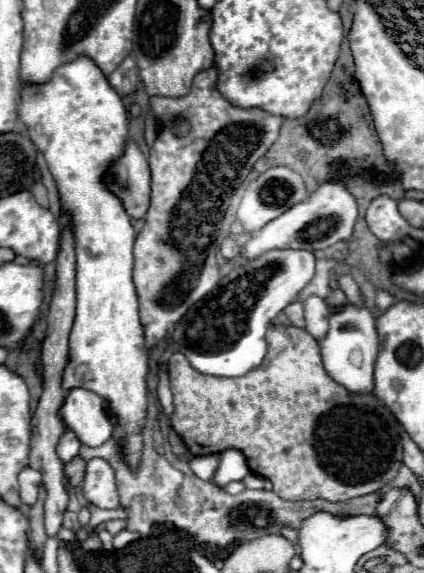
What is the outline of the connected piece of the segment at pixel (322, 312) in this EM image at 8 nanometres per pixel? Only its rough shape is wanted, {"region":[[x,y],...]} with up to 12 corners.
{"region":[[320,297],[304,301],[306,331],[322,341],[330,307]]}

